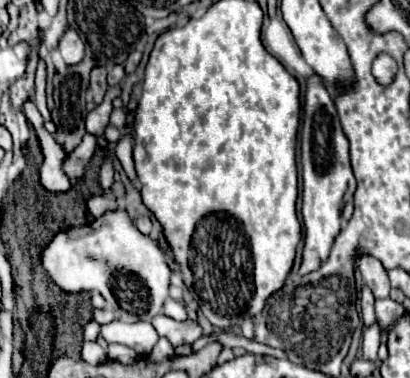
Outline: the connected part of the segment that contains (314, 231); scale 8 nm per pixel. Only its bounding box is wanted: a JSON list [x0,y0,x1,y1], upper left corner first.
[298,75,356,275]

